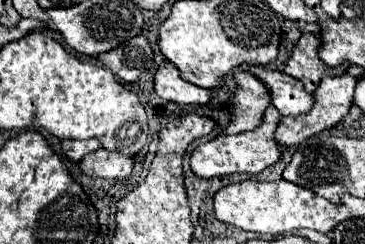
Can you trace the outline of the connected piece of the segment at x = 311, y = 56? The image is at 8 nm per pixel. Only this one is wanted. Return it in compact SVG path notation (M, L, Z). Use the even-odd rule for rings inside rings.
M302 34L284 68L284 72L288 76L298 78L304 84L304 90L310 94L318 88L324 76L340 76L348 68L348 64L340 64L332 68L320 62L318 46L320 46L320 40L316 34Z

